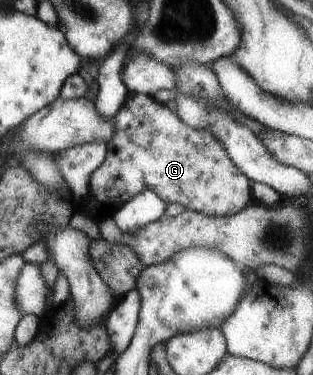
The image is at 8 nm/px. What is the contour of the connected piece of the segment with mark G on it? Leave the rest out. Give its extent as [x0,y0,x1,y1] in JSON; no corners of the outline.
[75,92,251,224]

